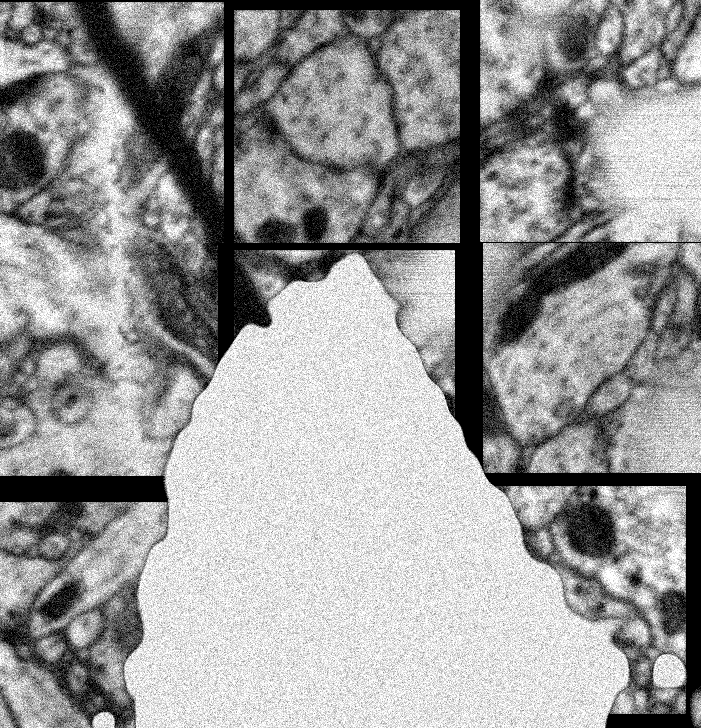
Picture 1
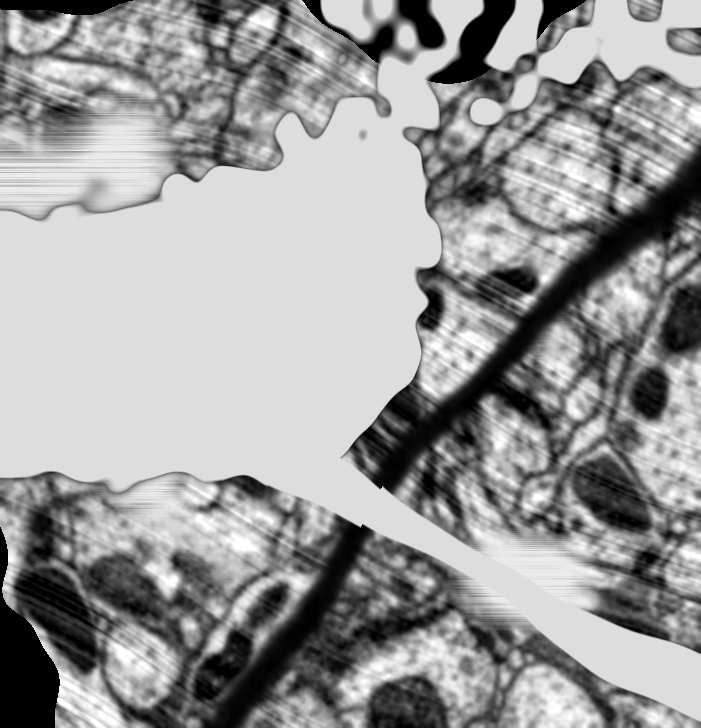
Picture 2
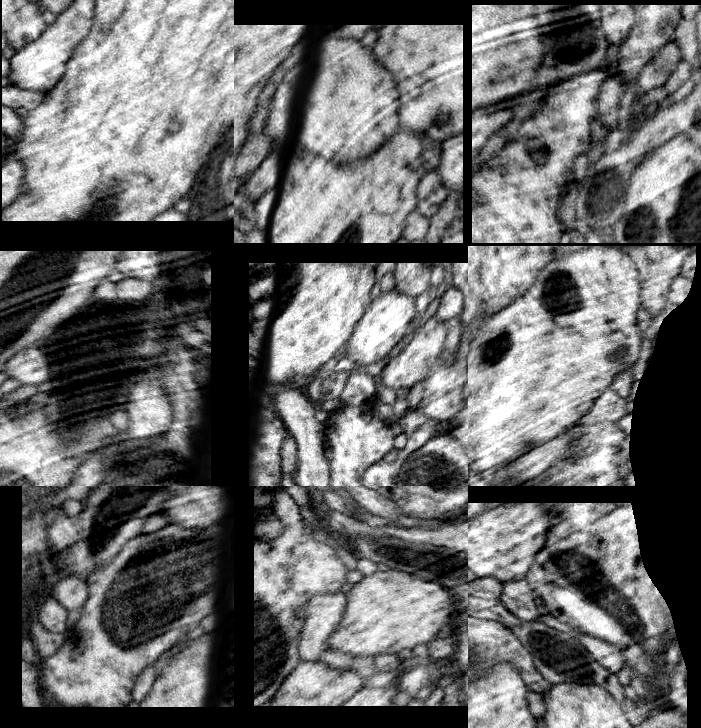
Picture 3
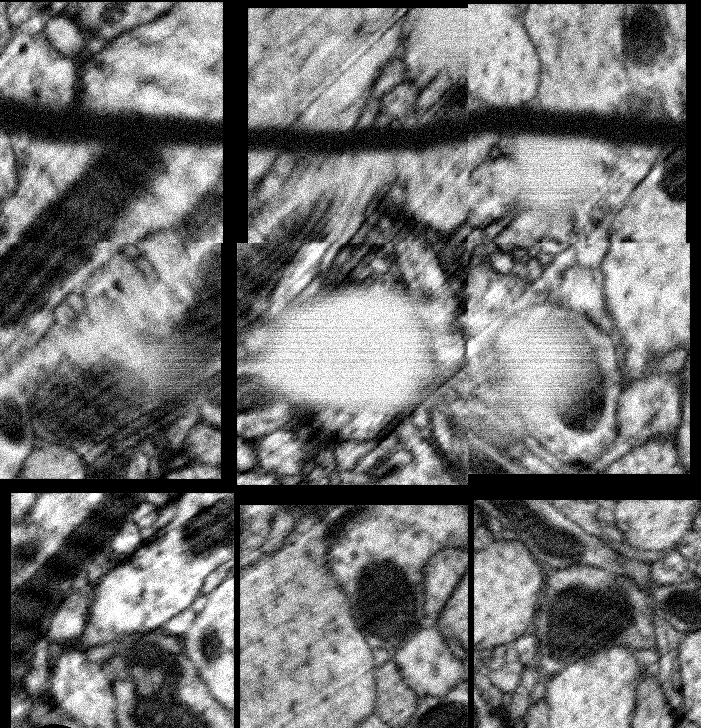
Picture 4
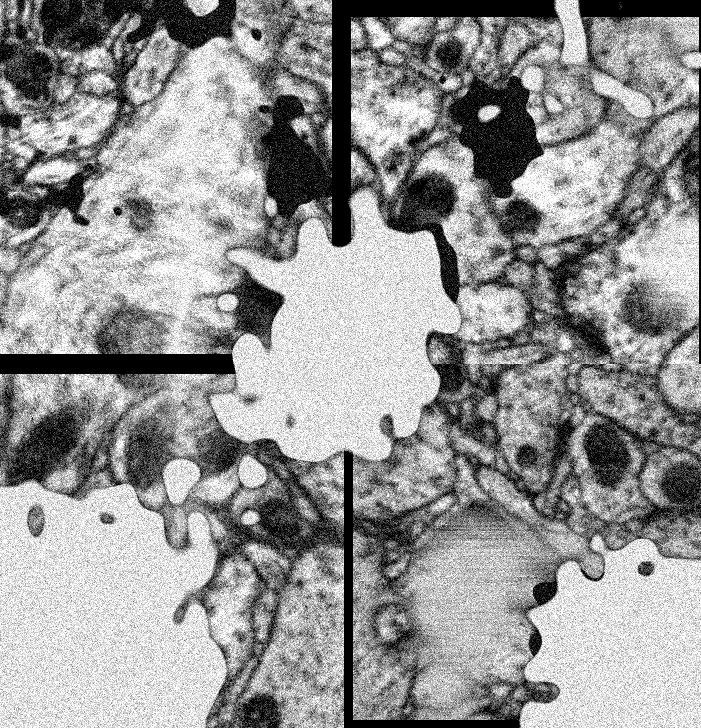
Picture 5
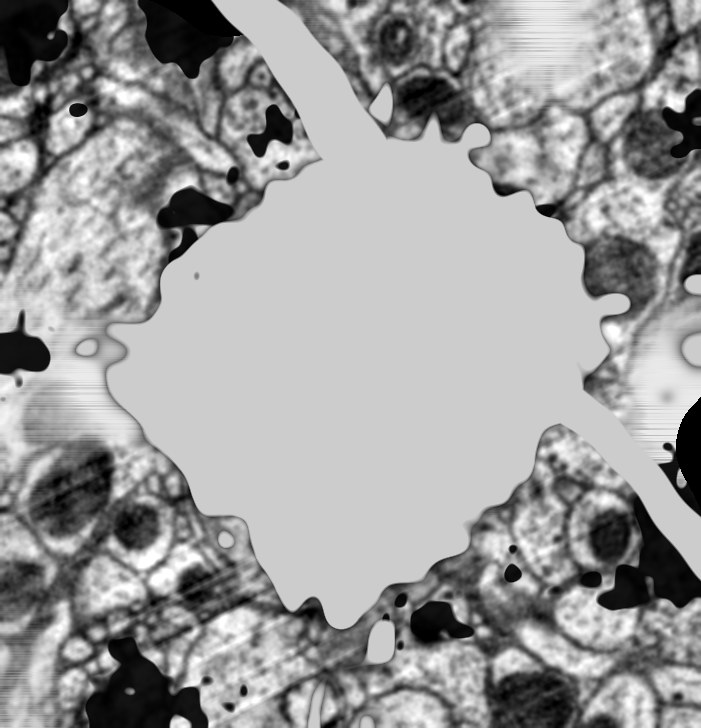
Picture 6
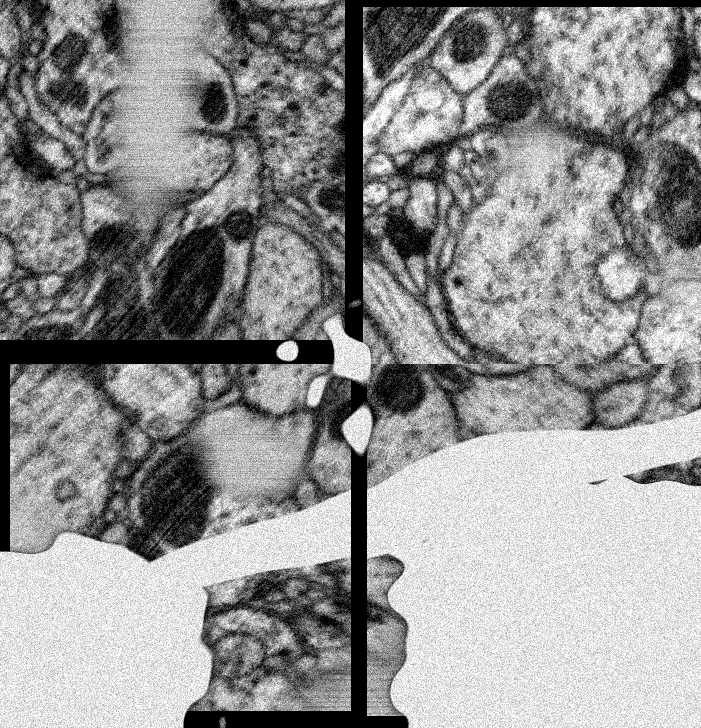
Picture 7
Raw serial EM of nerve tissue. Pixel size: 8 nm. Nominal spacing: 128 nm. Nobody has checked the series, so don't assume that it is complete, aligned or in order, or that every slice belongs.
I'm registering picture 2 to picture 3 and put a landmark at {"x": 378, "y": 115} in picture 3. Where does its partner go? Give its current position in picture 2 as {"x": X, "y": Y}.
{"x": 600, "y": 182}

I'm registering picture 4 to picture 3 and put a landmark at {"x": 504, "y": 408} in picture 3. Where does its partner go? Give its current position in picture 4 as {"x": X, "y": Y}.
{"x": 640, "y": 293}

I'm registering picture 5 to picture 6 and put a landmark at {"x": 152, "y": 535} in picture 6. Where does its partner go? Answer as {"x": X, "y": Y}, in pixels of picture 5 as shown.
{"x": 223, "y": 462}

